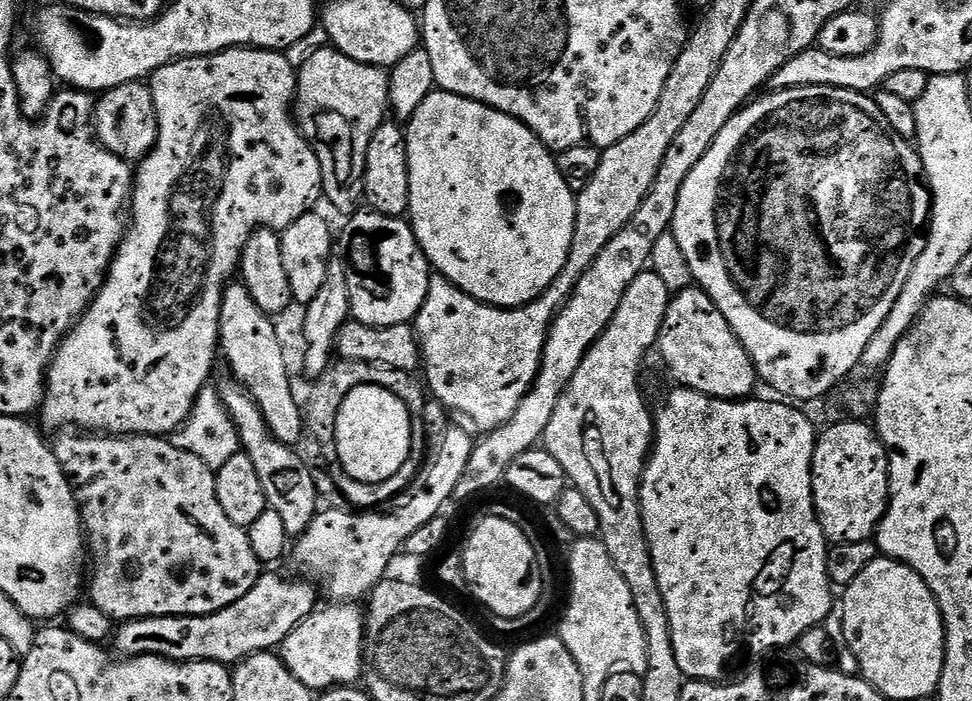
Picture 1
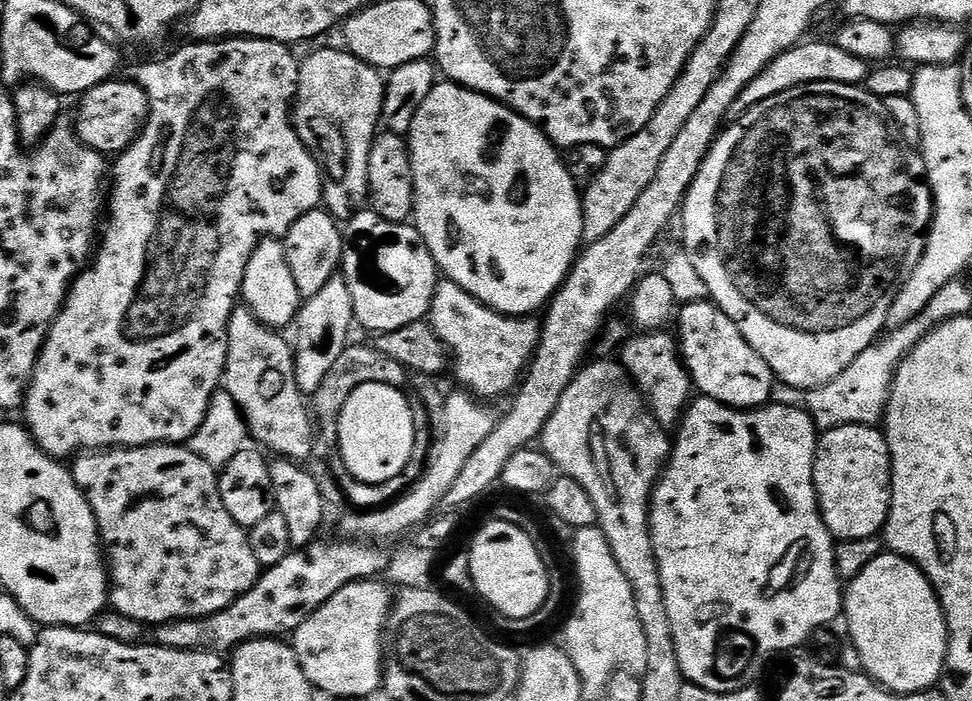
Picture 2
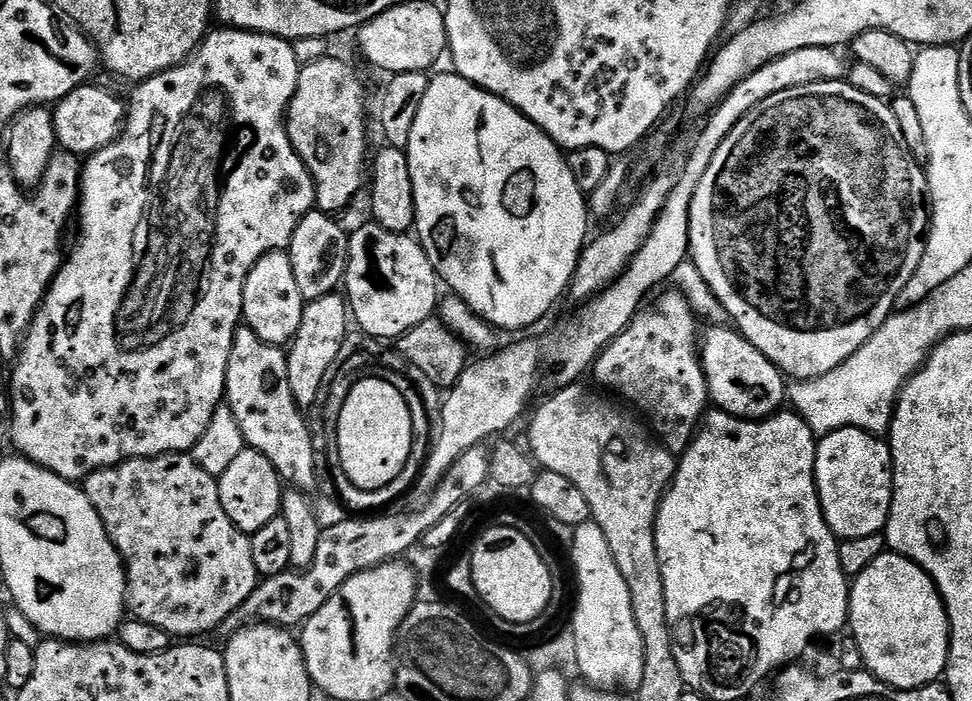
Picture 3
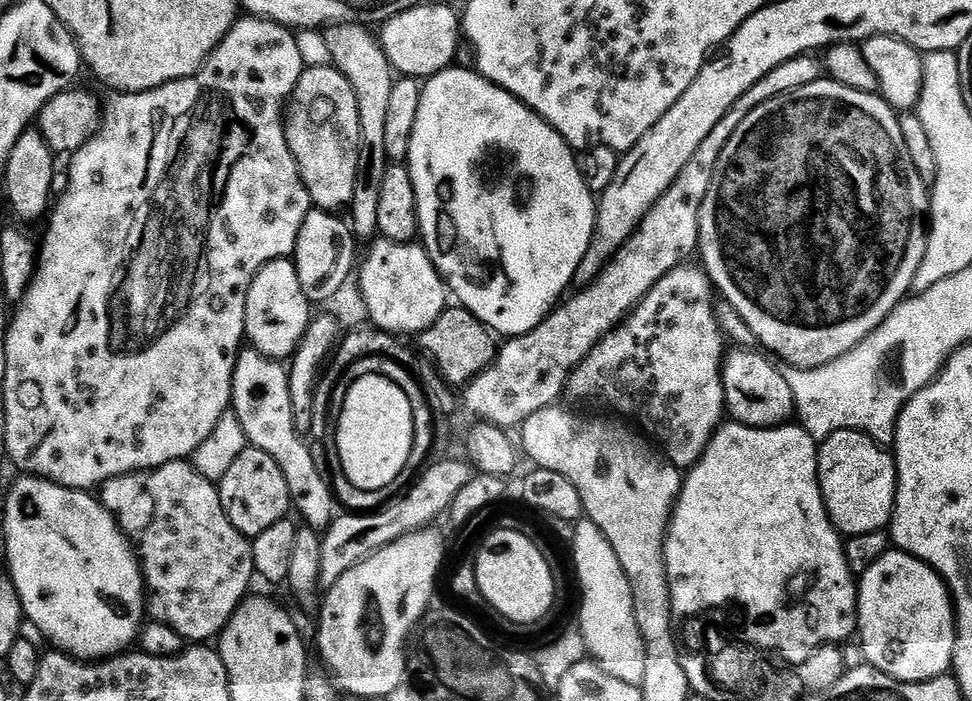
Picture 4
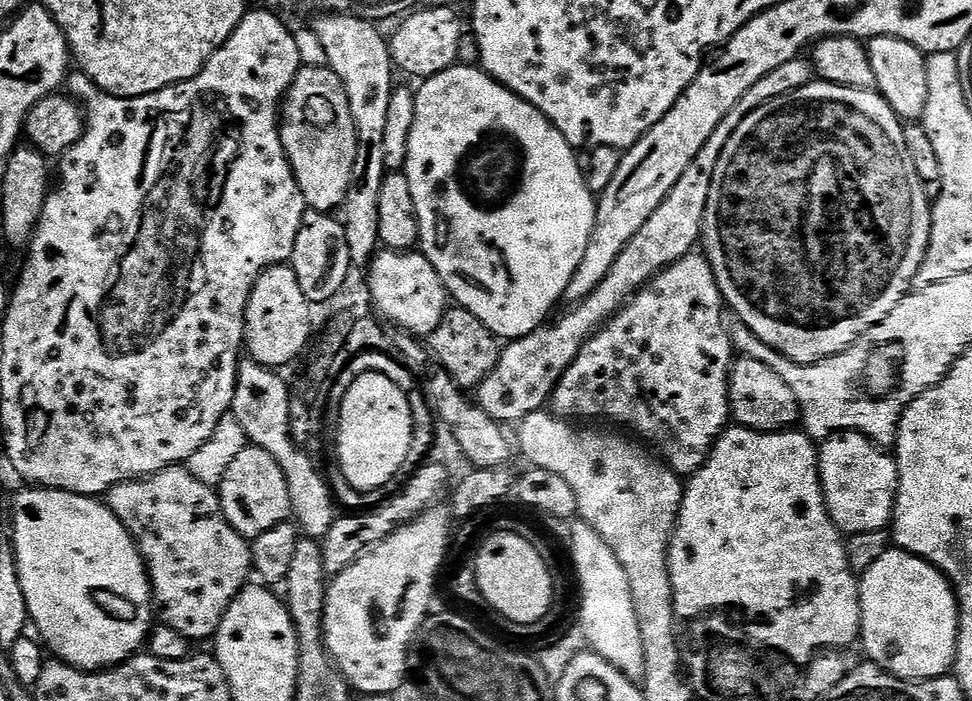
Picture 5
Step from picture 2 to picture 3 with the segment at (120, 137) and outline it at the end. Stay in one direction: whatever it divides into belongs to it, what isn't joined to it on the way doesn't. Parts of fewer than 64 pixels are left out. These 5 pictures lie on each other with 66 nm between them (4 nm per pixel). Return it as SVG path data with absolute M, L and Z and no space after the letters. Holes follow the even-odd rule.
M89 82L81 88L75 88L66 98L57 100L52 108L53 129L56 131L56 143L63 151L77 158L87 158L93 152L110 146L124 130L126 119L125 101L120 101L112 92L104 88L95 88Z

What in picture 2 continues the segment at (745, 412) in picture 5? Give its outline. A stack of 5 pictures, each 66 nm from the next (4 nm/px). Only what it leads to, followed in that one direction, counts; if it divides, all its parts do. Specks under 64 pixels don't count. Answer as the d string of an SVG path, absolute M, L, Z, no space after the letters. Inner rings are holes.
M699 300L693 304L685 304L679 309L680 332L678 331L678 347L680 359L684 361L684 369L688 371L688 376L692 379L693 389L701 396L708 396L711 400L722 402L728 408L738 408L747 410L749 408L762 408L773 399L772 387L777 387L778 381L773 376L770 366L746 342L742 330L733 320L725 314L721 308L717 308L715 303L708 300Z

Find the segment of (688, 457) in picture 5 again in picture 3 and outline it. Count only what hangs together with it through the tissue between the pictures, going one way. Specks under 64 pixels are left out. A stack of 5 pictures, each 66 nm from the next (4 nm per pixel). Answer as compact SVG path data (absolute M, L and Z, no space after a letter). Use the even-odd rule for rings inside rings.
M668 290L665 296L655 297L656 305L645 307L602 350L590 373L604 388L629 400L646 421L667 452L679 458L692 445L700 421L710 408L708 383L700 364L698 347L698 317L683 292Z

